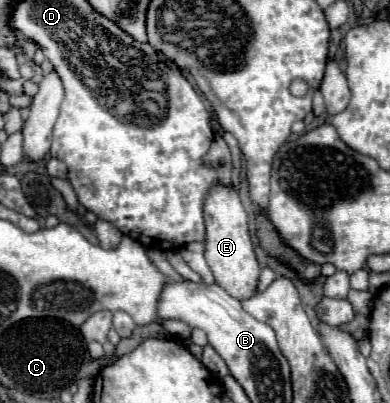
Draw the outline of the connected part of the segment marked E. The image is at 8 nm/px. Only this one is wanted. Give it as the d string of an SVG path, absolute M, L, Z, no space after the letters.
M224 185L212 187L204 203L204 221L206 221L206 261L214 273L216 283L238 301L250 299L258 291L260 265L248 233L248 215L240 203L238 193Z

